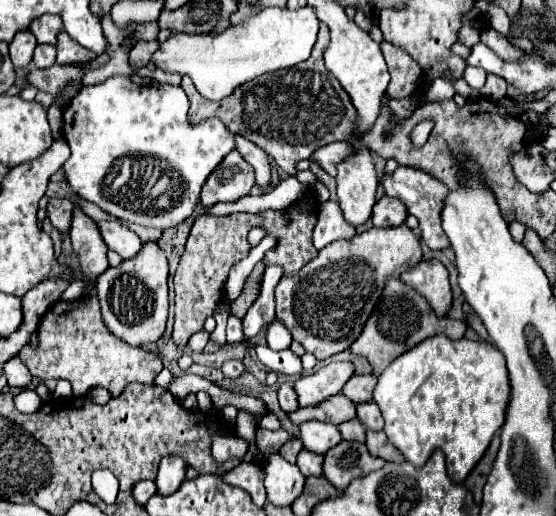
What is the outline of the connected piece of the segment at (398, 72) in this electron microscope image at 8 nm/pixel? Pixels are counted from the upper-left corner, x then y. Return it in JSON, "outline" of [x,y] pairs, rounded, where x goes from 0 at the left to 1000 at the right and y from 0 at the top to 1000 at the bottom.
{"outline":[[[687,78],[683,89],[687,89],[691,116],[698,124],[701,147],[705,147],[694,182],[701,190],[734,190],[734,186],[741,186],[741,178],[748,174],[748,167],[759,151],[755,128],[748,128],[741,109],[727,93],[709,89],[698,78]]]}

